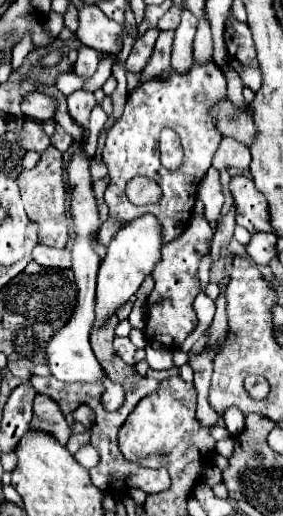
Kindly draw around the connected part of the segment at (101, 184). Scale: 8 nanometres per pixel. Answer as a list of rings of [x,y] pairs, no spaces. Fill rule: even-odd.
[[[103,177],[103,179],[97,179],[95,185],[93,185],[95,195],[97,195],[97,203],[99,203],[99,207],[101,207],[101,221],[105,221],[105,203],[103,203],[103,193],[105,193],[105,189],[107,189],[109,183],[111,183],[111,179],[109,179],[109,177]]]

